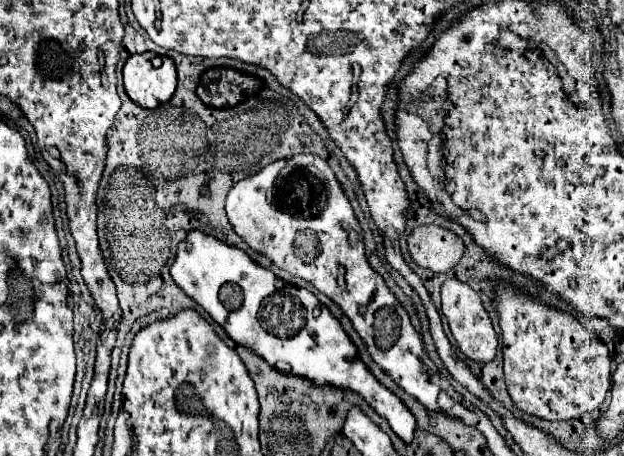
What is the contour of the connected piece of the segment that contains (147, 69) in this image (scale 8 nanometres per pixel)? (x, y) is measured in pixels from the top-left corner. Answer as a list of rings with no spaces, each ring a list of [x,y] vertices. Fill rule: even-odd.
[[[154,52],[134,54],[126,60],[122,74],[128,98],[142,108],[168,102],[176,90],[176,70],[168,56]]]

